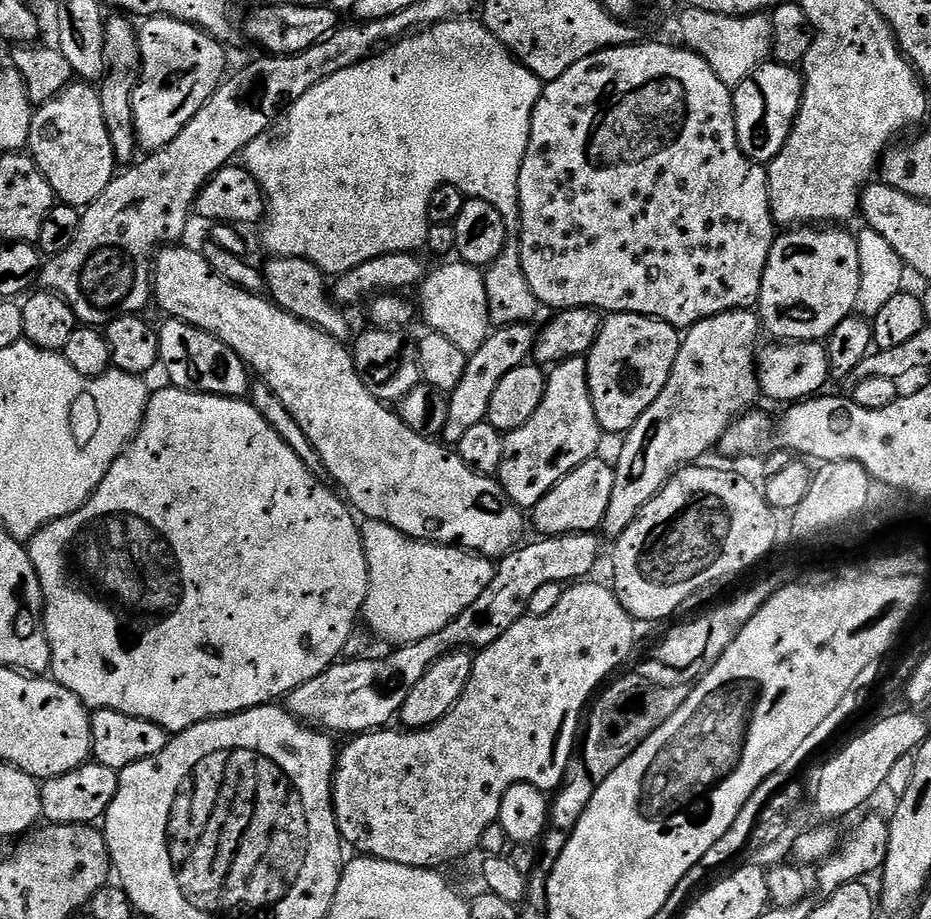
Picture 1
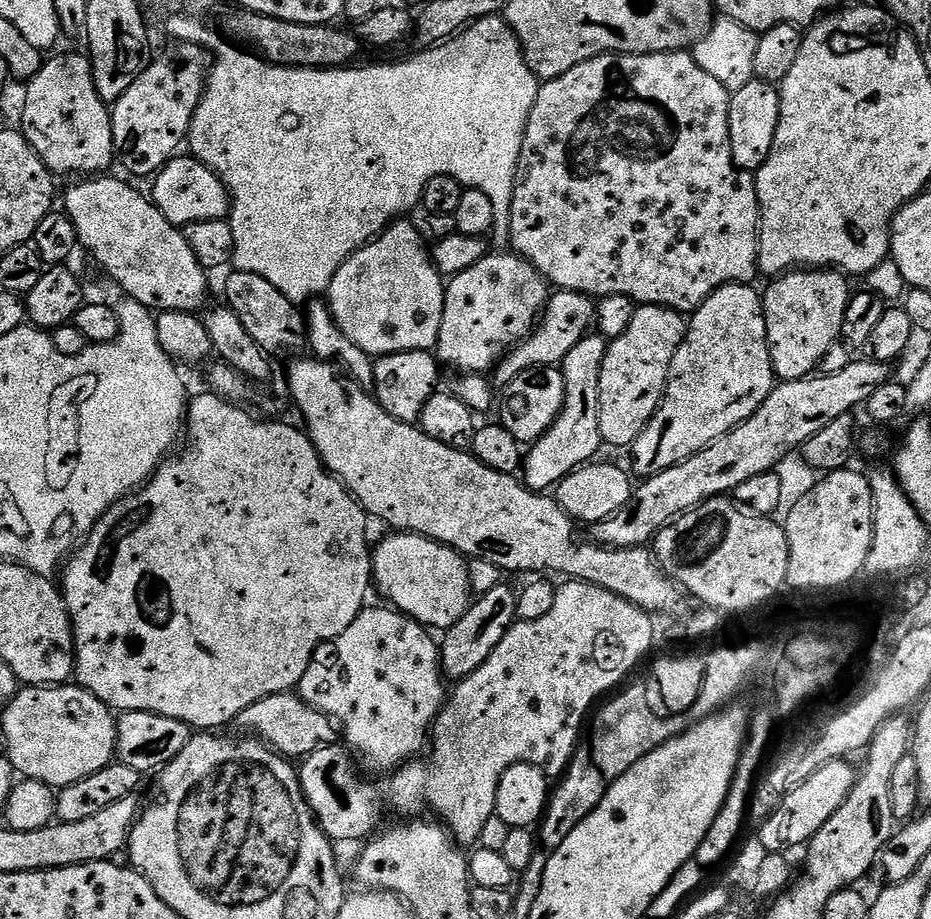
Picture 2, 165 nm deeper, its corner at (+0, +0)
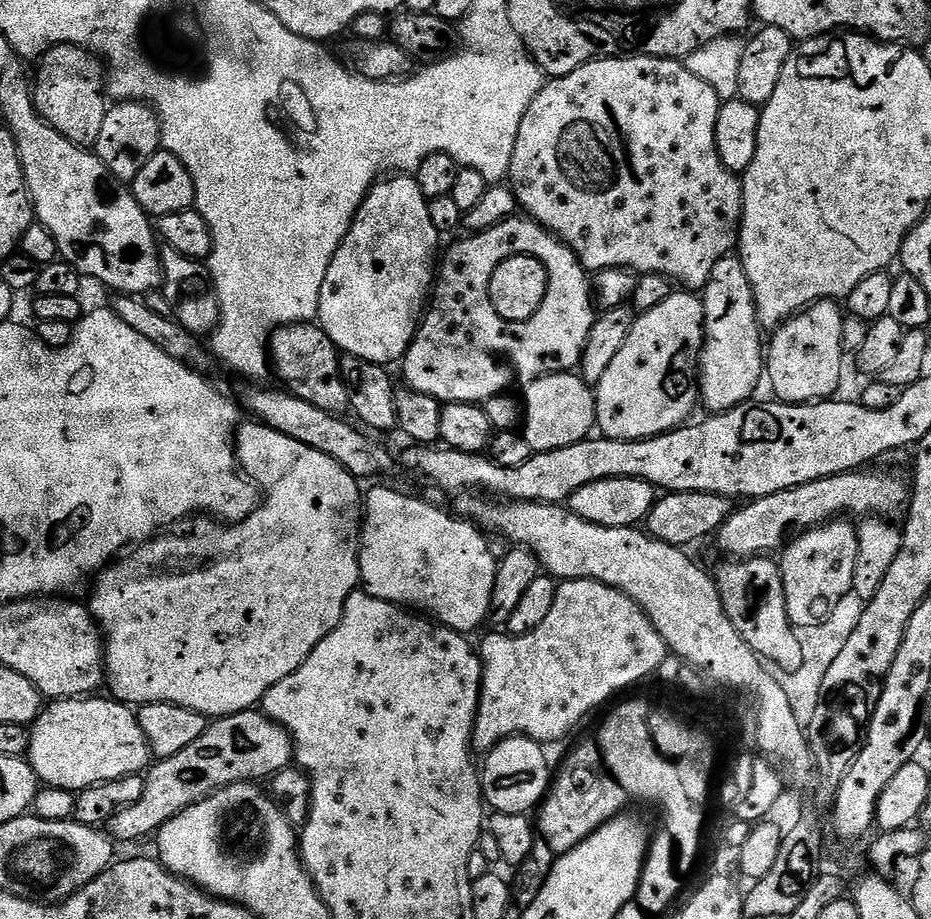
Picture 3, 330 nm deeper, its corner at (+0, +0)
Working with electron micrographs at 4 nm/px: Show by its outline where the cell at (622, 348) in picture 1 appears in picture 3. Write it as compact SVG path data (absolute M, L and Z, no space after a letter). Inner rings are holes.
M674 290L666 302L658 302L654 310L646 310L639 313L630 330L626 334L626 342L622 342L622 350L618 350L618 355L614 357L614 362L610 362L606 374L594 386L596 394L596 428L599 435L606 440L649 440L651 436L660 436L663 432L672 432L675 428L681 427L689 419L688 416L695 408L698 408L700 398L700 381L698 379L698 369L700 366L700 351L704 345L704 302L699 295L688 290Z

